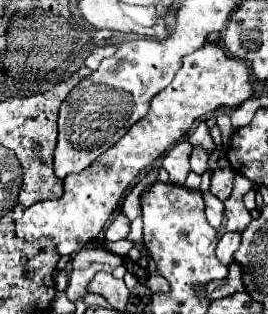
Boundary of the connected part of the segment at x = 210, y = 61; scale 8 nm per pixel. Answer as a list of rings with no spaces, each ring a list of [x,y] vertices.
[[[206,43],[196,53],[184,57],[182,67],[172,83],[152,99],[148,117],[134,123],[128,133],[116,145],[104,151],[88,169],[64,177],[64,195],[60,199],[36,203],[24,211],[24,215],[16,221],[16,235],[26,241],[54,237],[58,239],[58,255],[72,255],[80,251],[88,241],[98,237],[108,217],[114,213],[126,185],[130,185],[142,169],[150,167],[158,155],[184,137],[193,123],[202,120],[208,111],[216,111],[220,107],[238,107],[246,99],[250,99],[250,73],[246,63],[228,57],[222,47]]]

